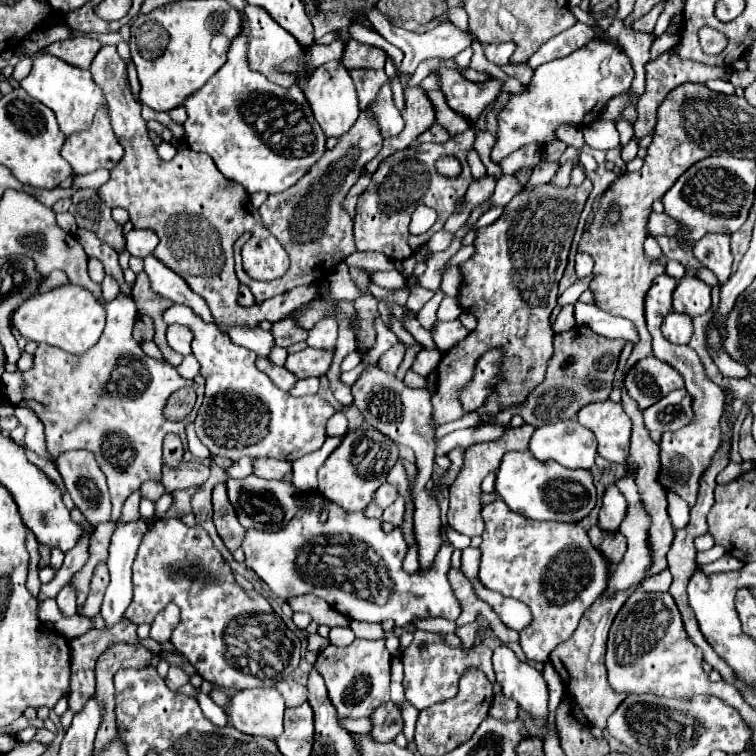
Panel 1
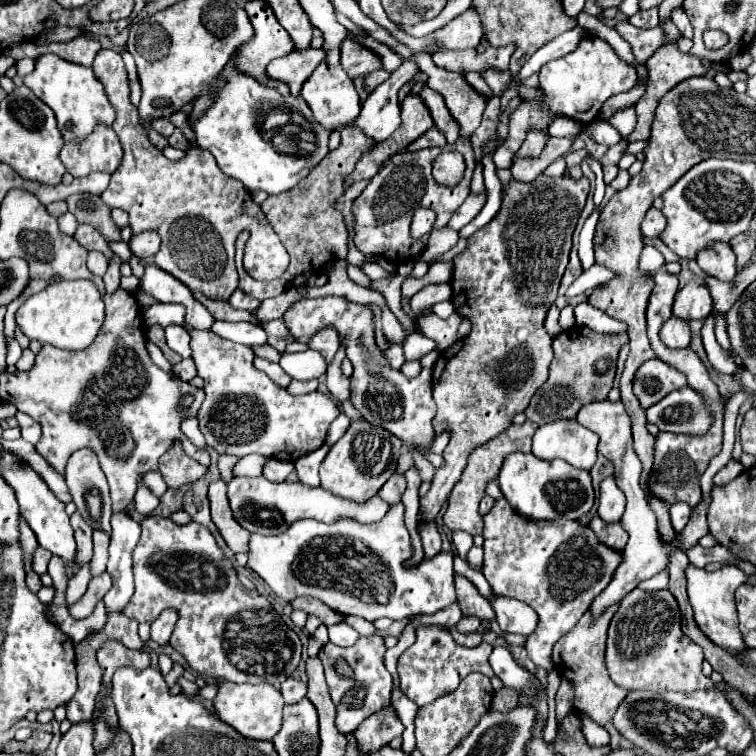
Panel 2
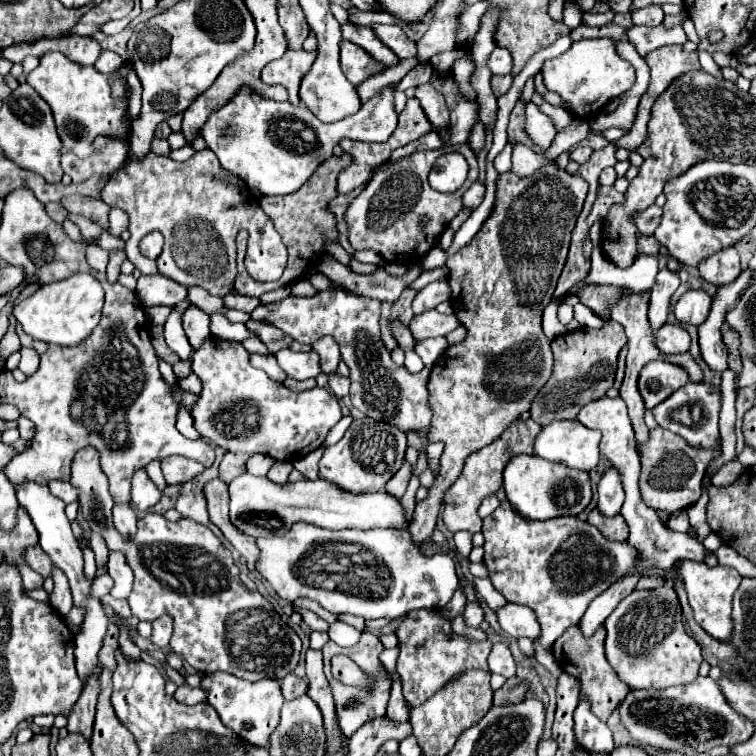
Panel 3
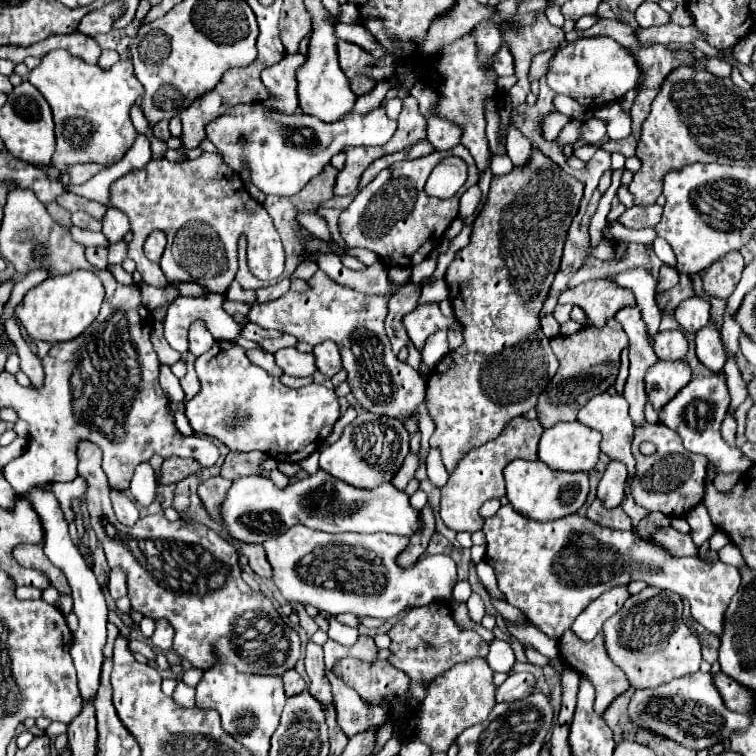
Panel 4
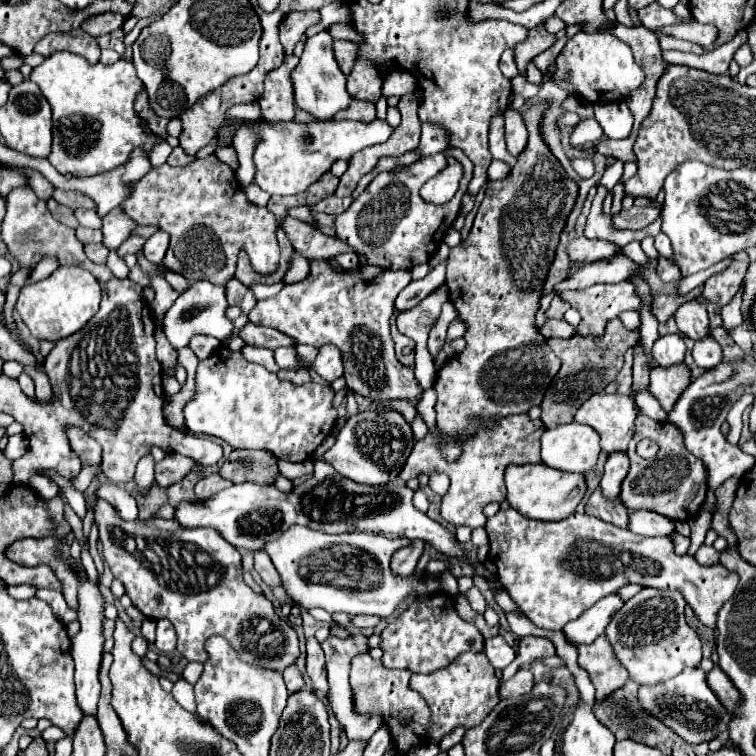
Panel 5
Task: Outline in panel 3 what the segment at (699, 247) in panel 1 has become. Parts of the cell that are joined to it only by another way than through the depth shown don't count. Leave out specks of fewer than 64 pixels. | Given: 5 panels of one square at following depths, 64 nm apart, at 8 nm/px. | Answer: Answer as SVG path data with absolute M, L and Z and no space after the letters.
M726 248L726 250L716 252L708 260L704 260L698 266L698 270L700 270L700 278L710 282L712 286L716 286L716 288L726 286L726 284L734 282L742 272L740 256L734 248Z

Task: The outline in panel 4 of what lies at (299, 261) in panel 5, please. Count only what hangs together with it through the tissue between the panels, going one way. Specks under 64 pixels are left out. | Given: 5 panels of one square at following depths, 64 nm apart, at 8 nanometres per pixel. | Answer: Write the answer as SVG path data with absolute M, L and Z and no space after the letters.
M305 259L303 262L301 262L292 276L290 277L290 280L296 280L301 279L304 281L308 281L318 270L318 265L316 262L313 262L309 259Z

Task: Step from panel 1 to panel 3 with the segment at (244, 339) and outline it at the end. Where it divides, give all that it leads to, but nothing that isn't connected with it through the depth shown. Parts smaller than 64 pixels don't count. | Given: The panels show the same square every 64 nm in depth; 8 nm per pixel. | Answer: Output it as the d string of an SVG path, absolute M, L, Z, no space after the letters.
M216 312L210 316L210 330L214 338L220 340L234 340L234 342L242 342L244 338L252 338L254 334L248 332L248 328L244 324L232 324L224 314Z

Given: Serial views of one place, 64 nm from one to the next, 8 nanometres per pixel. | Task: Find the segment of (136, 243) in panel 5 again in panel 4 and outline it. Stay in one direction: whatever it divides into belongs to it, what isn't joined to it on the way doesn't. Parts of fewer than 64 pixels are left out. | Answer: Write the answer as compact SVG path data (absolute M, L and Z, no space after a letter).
M118 242L118 244L110 246L108 262L110 264L122 264L126 260L126 254L128 254L128 242Z

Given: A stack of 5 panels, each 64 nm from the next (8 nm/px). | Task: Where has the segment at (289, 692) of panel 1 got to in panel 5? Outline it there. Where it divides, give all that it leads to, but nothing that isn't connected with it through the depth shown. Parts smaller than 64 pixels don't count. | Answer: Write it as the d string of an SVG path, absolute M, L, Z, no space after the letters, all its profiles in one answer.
M296 664L288 666L288 668L282 672L282 676L284 676L286 688L288 688L290 694L296 692L296 690L300 690L300 688L304 688L304 678L302 678L302 674L300 674L300 670L298 670Z

